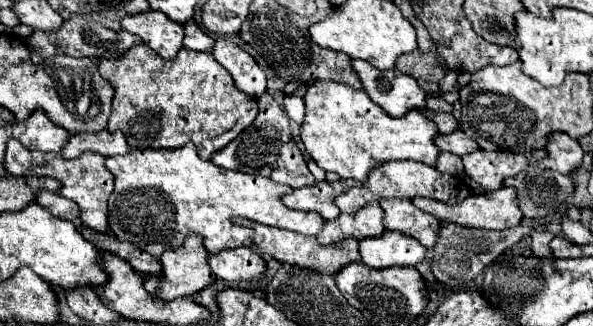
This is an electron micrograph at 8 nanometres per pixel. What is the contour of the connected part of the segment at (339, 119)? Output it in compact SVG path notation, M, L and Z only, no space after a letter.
M329 80L307 84L303 102L305 102L305 118L301 124L301 142L307 154L325 172L337 172L345 180L353 178L357 182L365 182L369 170L387 160L415 160L415 162L435 166L439 150L433 144L433 138L437 136L437 128L421 110L411 110L401 118L393 118L381 106L377 106L365 94L365 90L353 90L343 82L329 82Z

